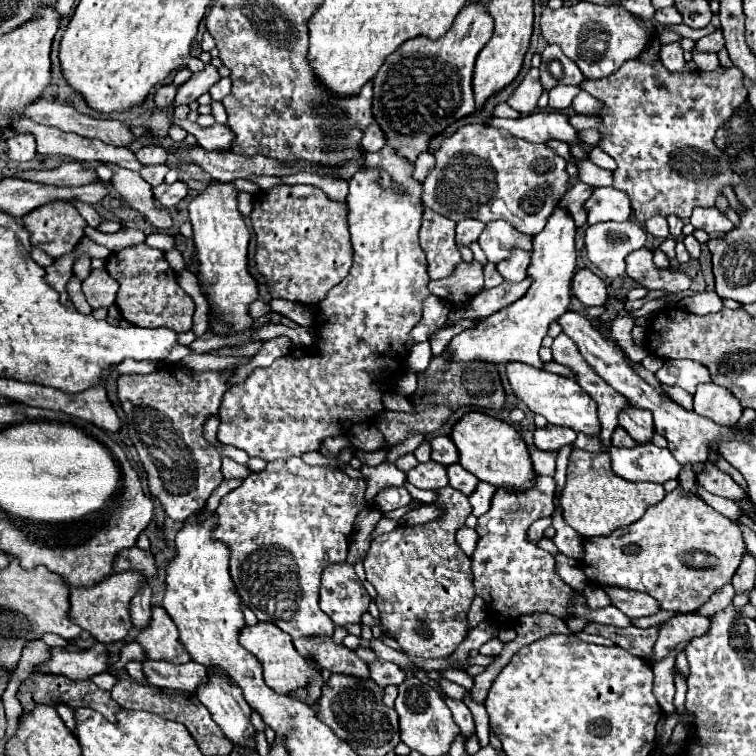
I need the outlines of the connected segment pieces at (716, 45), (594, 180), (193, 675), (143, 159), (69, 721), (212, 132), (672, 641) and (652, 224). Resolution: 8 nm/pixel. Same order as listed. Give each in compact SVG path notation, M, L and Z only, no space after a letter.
M718 28L716 32L712 32L712 34L704 36L704 38L700 38L700 40L696 42L696 48L698 48L700 52L720 52L720 50L724 48L722 30Z
M578 160L578 180L592 188L612 186L612 172L592 164L590 160Z
M144 662L144 674L150 684L158 688L172 688L194 694L200 684L208 680L208 672L198 662L186 662L186 664L170 664L170 662Z
M148 144L146 146L146 154L142 154L142 148L136 152L136 158L140 164L146 166L156 166L156 164L166 164L168 160L168 152L166 148L162 148L160 144Z
M58 706L56 710L58 710L60 718L64 720L66 728L68 728L72 734L76 734L76 732L74 732L74 726L76 726L76 720L74 720L74 710L72 710L72 708L64 708L64 706Z
M186 118L186 120L180 120L178 126L184 128L188 134L196 136L198 144L202 148L208 148L208 150L230 150L232 142L236 140L236 134L228 126L222 126L222 124L214 124L214 126L202 128L196 122L190 122Z
M676 614L666 620L658 628L658 640L654 644L654 656L650 662L662 660L670 650L674 650L680 642L690 642L696 636L706 634L710 628L710 620L700 614Z
M652 216L650 220L644 222L646 230L652 234L652 236L658 236L658 238L668 238L668 222L664 216Z

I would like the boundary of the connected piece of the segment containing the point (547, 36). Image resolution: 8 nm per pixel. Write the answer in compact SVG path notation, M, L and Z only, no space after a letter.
M578 2L558 10L544 8L540 26L544 40L548 44L558 44L562 52L578 64L586 78L606 78L614 74L626 60L638 58L638 54L642 54L654 40L654 32L648 30L632 12L618 4L608 6Z

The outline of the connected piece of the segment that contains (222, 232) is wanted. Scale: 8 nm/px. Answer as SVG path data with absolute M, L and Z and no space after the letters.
M232 182L208 184L196 198L190 200L188 212L198 250L202 286L206 286L204 294L216 306L214 318L218 318L218 322L212 324L212 332L216 336L230 336L240 330L254 328L254 320L248 314L248 304L258 298L258 284L248 272L246 254L250 232L238 212L238 190Z

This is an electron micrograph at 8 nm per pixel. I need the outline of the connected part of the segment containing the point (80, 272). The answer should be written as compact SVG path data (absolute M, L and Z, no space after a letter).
M82 252L82 254L76 258L76 262L74 262L74 274L76 274L80 280L84 280L84 278L90 274L90 256L88 256L86 252Z

